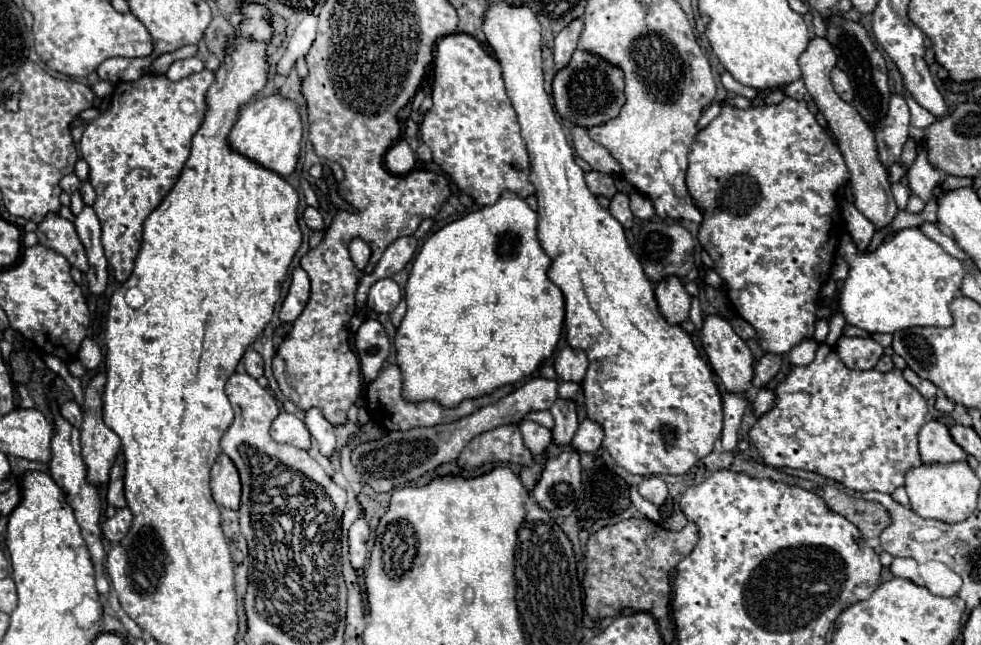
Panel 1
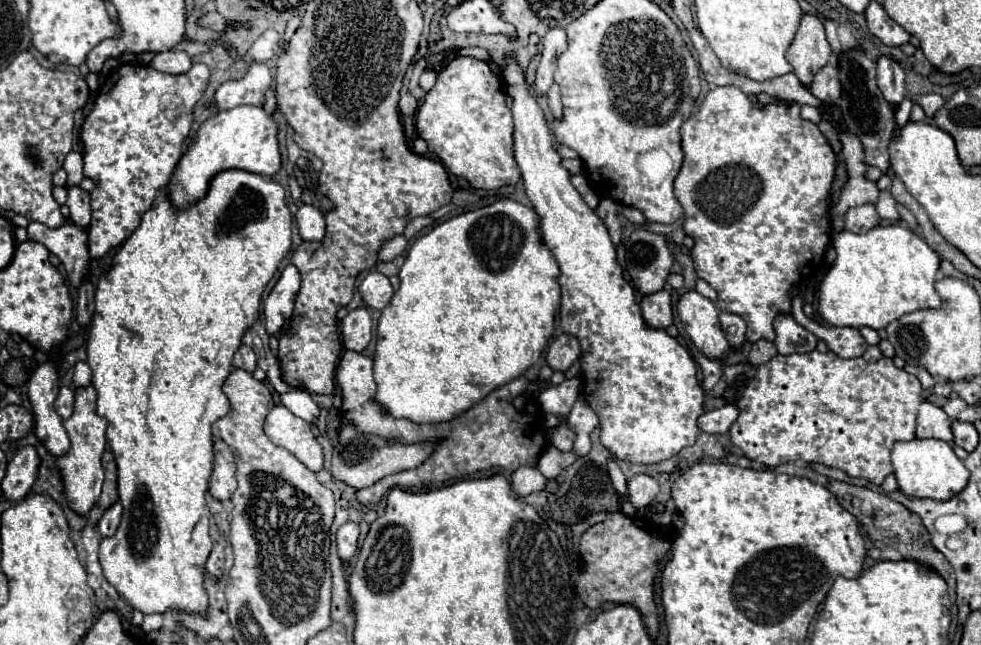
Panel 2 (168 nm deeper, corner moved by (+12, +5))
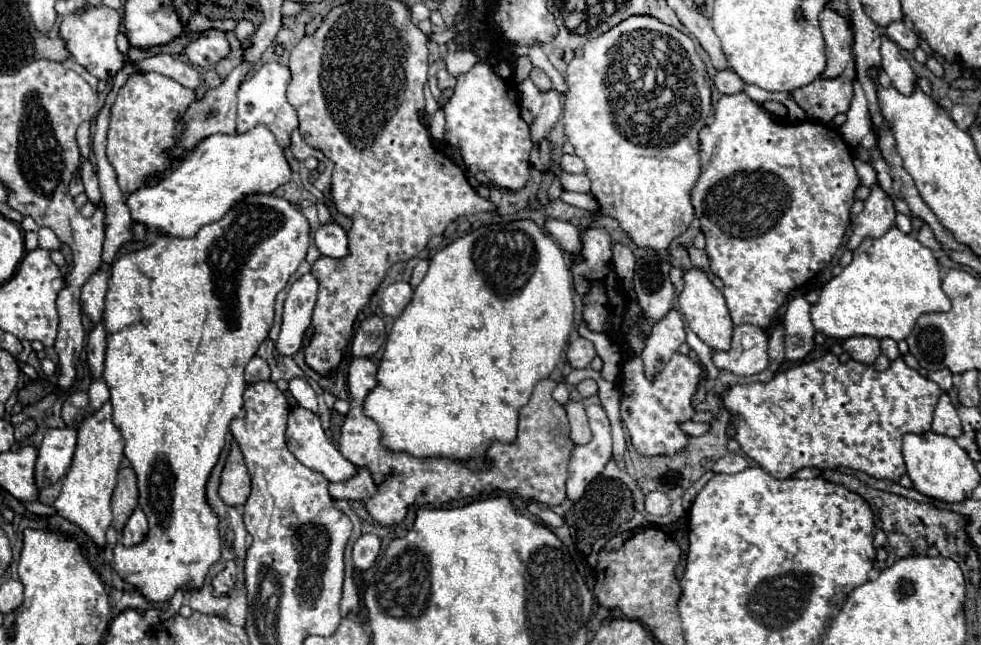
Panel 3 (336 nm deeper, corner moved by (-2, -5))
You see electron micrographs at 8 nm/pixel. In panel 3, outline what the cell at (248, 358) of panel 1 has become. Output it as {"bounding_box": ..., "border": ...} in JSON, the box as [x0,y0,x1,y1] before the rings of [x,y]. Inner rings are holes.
{"bounding_box":[246,355,270,383],"border":[[[258,355],[250,359],[250,363],[246,365],[246,383],[258,383],[258,381],[268,381],[270,379],[270,367],[264,359],[260,359]]]}

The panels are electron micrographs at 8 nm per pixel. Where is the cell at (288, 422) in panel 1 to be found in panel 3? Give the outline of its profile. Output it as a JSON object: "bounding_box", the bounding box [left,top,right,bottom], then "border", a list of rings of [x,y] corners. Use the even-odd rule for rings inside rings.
{"bounding_box":[286,407,356,483],"border":[[[296,407],[290,417],[288,417],[288,427],[286,427],[286,445],[290,449],[290,453],[306,467],[310,467],[312,471],[322,473],[330,483],[336,481],[344,481],[350,479],[356,473],[356,465],[352,465],[348,459],[342,457],[342,453],[326,439],[326,433],[320,425],[318,415],[304,411],[302,407]]]}

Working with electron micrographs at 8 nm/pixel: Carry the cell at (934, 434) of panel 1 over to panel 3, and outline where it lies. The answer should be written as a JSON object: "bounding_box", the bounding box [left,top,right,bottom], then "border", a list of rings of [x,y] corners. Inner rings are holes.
{"bounding_box":[932,393,962,437],"border":[[[946,393],[940,395],[940,401],[934,409],[934,421],[932,421],[932,431],[938,435],[946,435],[946,437],[960,437],[962,435],[962,425],[960,425],[960,417],[956,413],[956,409],[952,407],[950,399]]]}

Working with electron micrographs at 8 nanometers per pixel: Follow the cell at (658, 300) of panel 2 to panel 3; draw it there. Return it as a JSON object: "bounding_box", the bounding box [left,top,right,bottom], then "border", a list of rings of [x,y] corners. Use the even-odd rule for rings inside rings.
{"bounding_box":[642,309,684,375],"border":[[[670,309],[660,321],[654,323],[652,333],[646,341],[646,349],[642,351],[644,359],[644,371],[646,375],[654,375],[664,369],[672,353],[678,351],[678,347],[684,343],[684,323],[676,309]]]}

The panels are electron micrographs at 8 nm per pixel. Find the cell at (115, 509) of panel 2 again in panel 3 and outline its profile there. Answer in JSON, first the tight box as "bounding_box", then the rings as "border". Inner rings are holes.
{"bounding_box":[120,507,148,545],"border":[[[136,507],[134,509],[134,513],[130,515],[130,519],[128,519],[128,523],[124,525],[124,529],[122,529],[122,537],[120,537],[120,543],[122,545],[136,545],[136,543],[140,543],[142,541],[142,537],[146,535],[146,531],[148,531],[148,521],[146,521],[146,515]]]}

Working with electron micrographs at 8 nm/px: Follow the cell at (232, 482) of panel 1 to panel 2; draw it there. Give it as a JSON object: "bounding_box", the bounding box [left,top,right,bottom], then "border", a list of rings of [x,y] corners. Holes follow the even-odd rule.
{"bounding_box":[210,441,236,501],"border":[[[224,441],[214,443],[214,471],[210,477],[210,495],[218,501],[232,497],[236,489],[236,465],[230,447]]]}

